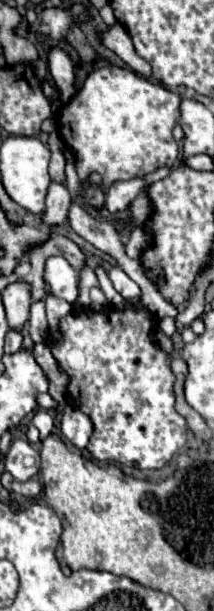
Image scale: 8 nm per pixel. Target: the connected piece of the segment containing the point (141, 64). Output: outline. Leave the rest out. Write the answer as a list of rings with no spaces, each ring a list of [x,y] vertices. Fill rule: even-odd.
[[[114,24],[112,28],[108,28],[108,32],[102,34],[102,42],[104,42],[104,46],[108,46],[112,52],[116,52],[136,74],[154,80],[154,78],[152,78],[152,66],[134,52],[132,40],[130,40],[130,36],[126,34],[126,30],[124,30],[120,24]]]

